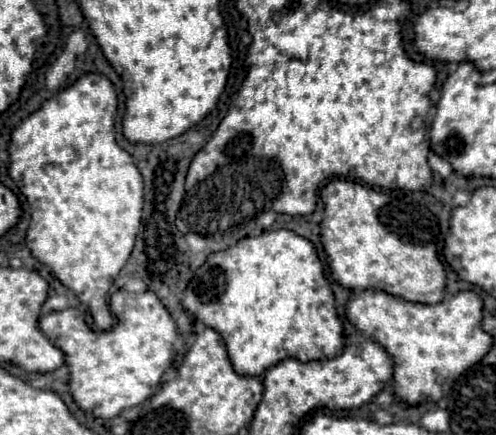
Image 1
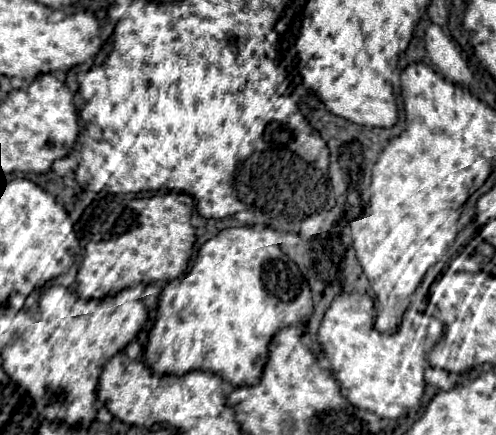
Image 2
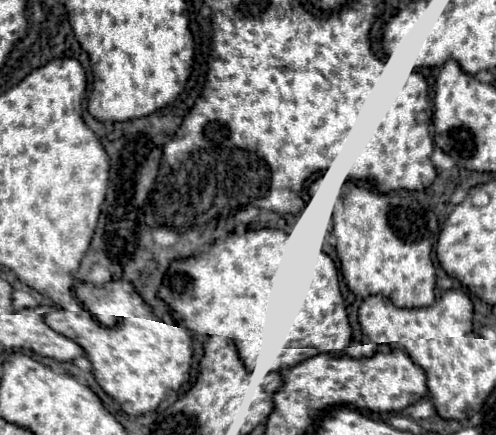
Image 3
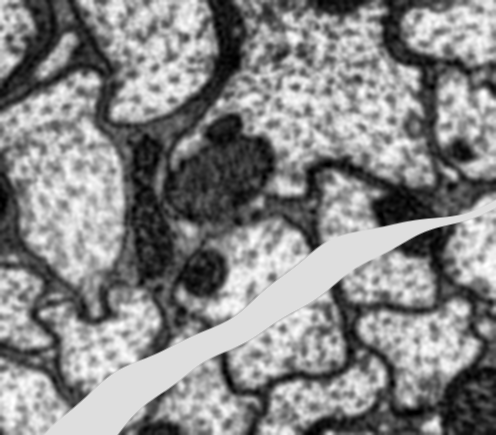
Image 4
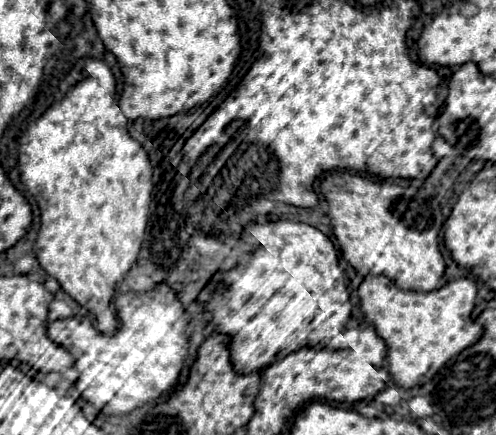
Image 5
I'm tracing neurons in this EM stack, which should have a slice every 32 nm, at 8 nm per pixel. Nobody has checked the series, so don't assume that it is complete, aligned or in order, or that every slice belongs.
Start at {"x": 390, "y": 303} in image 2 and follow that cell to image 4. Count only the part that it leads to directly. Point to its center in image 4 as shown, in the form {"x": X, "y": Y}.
{"x": 68, "y": 178}

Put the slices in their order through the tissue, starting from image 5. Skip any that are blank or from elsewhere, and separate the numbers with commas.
5, 3, 1, 4, 2

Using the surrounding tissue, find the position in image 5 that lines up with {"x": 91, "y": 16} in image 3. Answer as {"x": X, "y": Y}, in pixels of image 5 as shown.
{"x": 118, "y": 21}

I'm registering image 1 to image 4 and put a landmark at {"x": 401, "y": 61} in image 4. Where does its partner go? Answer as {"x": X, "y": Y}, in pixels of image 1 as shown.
{"x": 413, "y": 64}

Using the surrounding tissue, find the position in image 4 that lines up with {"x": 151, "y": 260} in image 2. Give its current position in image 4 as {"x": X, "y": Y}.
{"x": 371, "y": 284}

